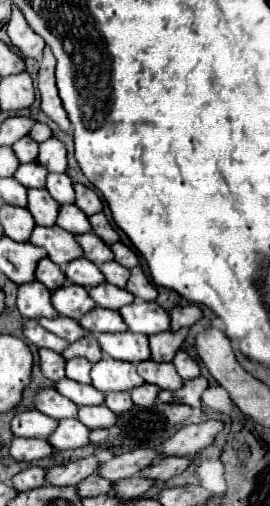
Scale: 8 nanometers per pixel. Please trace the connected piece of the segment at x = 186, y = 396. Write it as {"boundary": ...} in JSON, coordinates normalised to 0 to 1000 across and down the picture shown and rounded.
{"boundary":[[[726,745],[726,749],[681,753],[674,769],[659,769],[659,773],[593,773],[585,792],[600,792],[600,796],[681,796],[681,800],[733,808],[741,785],[748,785],[763,765],[770,765],[770,753],[756,745]]]}

